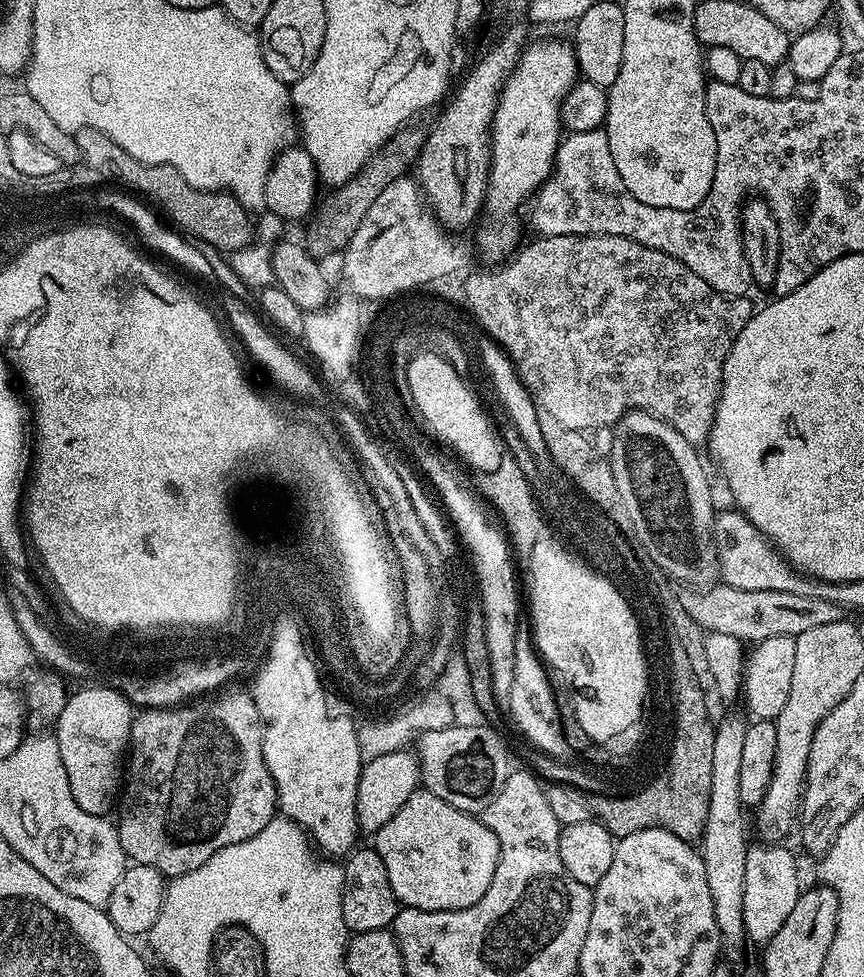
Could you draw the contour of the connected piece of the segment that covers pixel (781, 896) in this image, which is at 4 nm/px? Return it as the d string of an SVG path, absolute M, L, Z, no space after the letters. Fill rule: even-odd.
M751 843L746 854L746 883L743 894L743 926L747 939L763 946L778 932L798 902L802 889L797 881L795 853L781 845Z

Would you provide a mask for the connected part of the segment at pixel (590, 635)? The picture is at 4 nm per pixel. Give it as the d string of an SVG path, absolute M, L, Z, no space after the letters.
M551 534L541 536L539 542L534 546L534 550L532 551L532 555L530 557L530 563L532 563L532 581L530 581L528 584L528 596L526 592L526 600L527 603L528 600L530 603L532 603L532 606L530 606L530 613L536 618L536 637L538 638L538 648L544 648L540 655L542 660L552 660L552 664L556 668L560 668L560 673L562 673L564 676L568 676L568 680L576 684L576 688L578 690L578 695L576 695L576 712L580 716L580 724L584 724L584 729L588 732L592 732L593 738L607 738L607 736L612 735L612 732L620 732L624 728L628 728L628 724L632 724L632 720L636 720L636 712L640 712L640 696L644 696L644 662L643 664L640 664L640 658L644 655L644 645L641 643L641 626L637 620L637 613L635 611L632 612L632 604L630 603L629 598L620 592L620 589L617 588L616 584L613 583L613 581L609 579L607 575L601 574L599 571L597 571L597 569L593 567L593 565L589 563L587 559L584 560L579 560L579 558L576 557L575 554L572 553L562 541L555 540Z

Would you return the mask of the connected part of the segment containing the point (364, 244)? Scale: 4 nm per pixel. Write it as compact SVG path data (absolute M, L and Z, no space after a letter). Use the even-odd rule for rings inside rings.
M411 175L398 177L374 202L370 202L370 210L366 210L366 218L354 230L354 238L348 240L347 248L343 249L344 280L349 284L351 295L361 301L384 300L396 298L399 292L411 293L411 288L420 288L423 284L432 284L443 276L452 276L468 260L468 248L464 244L455 244L452 241L453 233L445 229L431 210L426 210L424 194L419 183L411 180Z

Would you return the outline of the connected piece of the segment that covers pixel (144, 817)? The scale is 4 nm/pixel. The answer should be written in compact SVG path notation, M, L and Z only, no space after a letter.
M225 686L219 691L171 708L145 708L133 719L130 751L126 756L126 779L123 781L122 791L118 797L120 841L124 847L125 857L131 863L154 866L166 878L190 874L190 870L198 870L198 866L202 866L206 858L218 854L218 850L226 846L234 846L234 842L246 842L246 838L254 838L258 830L262 830L270 821L277 819L276 784L272 780L262 754L264 723L260 721L258 706L252 701L251 691L244 689L243 692L242 689L236 687L240 686Z

